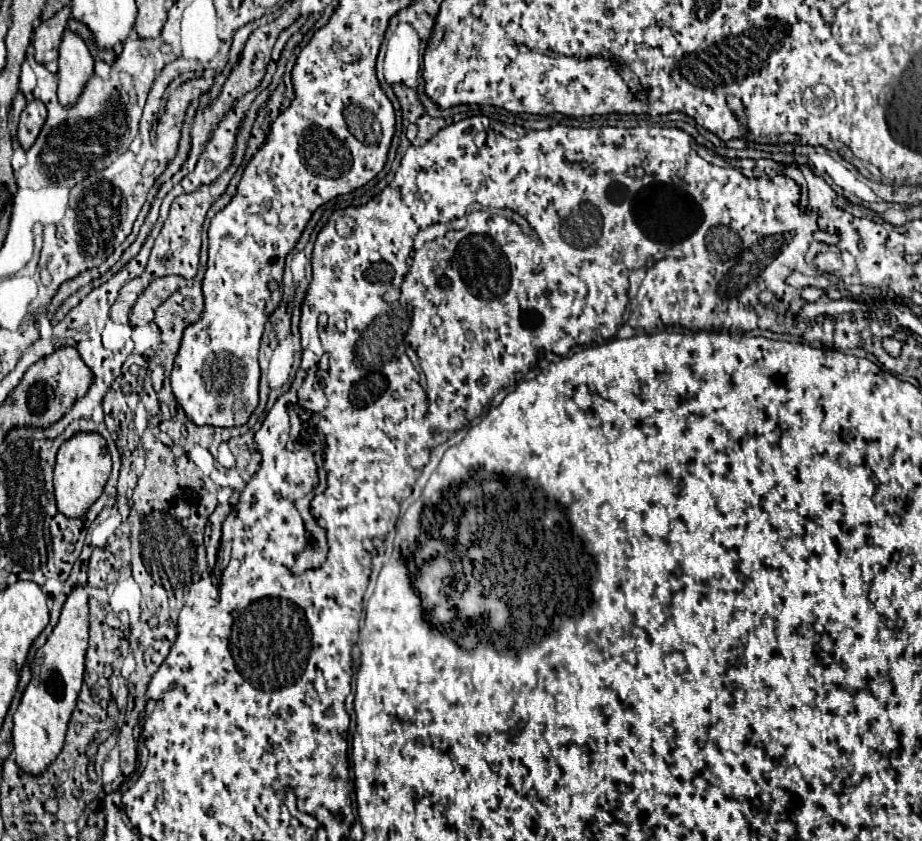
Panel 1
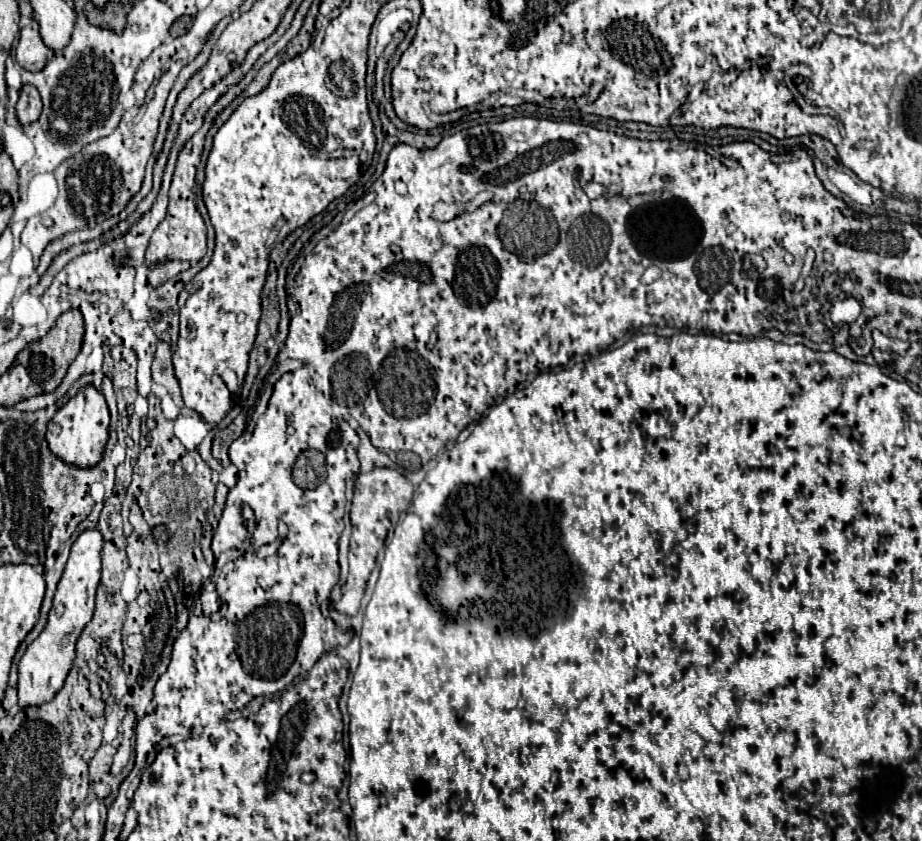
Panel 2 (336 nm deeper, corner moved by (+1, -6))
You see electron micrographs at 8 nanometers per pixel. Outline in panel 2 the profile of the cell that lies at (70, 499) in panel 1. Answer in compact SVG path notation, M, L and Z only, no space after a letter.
M90 384L84 392L78 392L70 398L48 422L46 440L54 456L66 460L66 464L74 464L78 468L92 468L102 460L108 442L108 428L110 428L110 412L106 406L104 396Z

